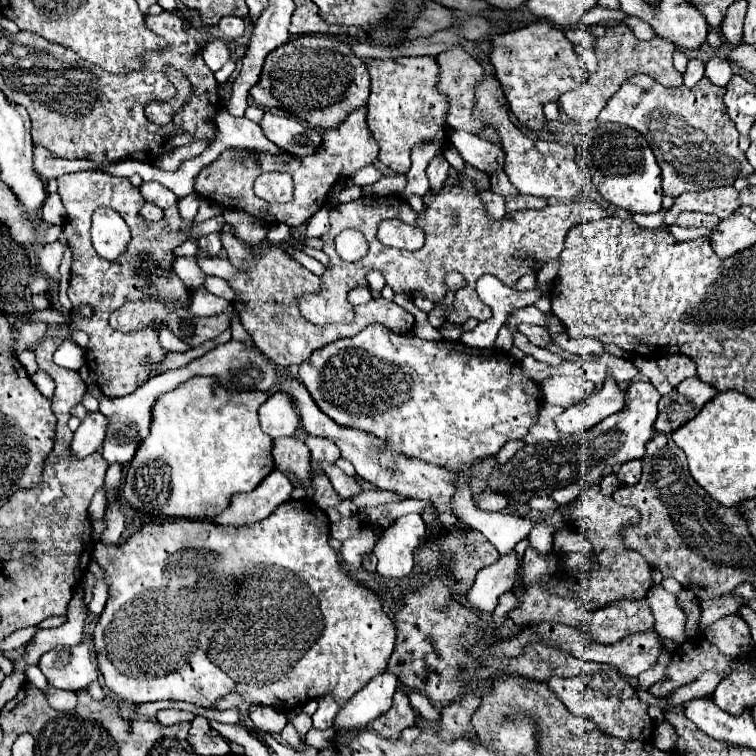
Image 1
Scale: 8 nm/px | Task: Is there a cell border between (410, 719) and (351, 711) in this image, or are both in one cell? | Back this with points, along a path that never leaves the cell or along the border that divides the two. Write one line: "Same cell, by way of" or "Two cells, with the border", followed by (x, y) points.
Two cells, with the border (365, 728), (372, 720), (379, 718), (390, 709), (393, 695), (399, 688), (399, 685)

